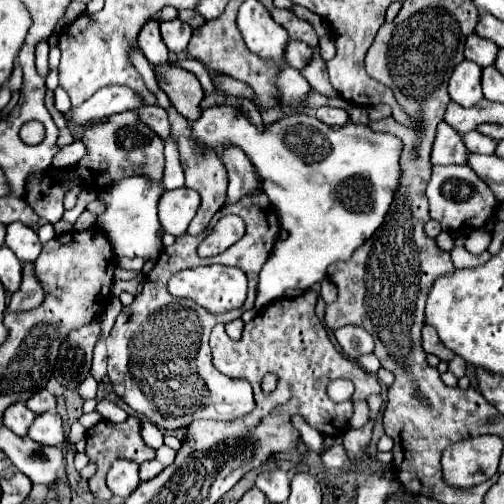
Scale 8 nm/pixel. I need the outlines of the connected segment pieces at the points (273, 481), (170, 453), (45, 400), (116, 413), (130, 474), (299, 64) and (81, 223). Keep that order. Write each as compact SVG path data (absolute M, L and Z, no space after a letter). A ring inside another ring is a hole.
M268 469L256 477L256 487L270 503L286 503L290 493L290 479L282 469Z
M162 445L160 449L156 449L156 459L166 467L166 465L170 465L172 461L174 461L174 457L176 457L176 451L174 449L170 449L168 445Z
M42 389L42 391L38 391L36 395L32 395L32 397L26 401L26 405L28 405L30 411L34 411L34 413L38 415L38 413L54 411L54 409L56 409L56 399L54 399L54 395L50 395L46 389Z
M100 399L96 405L96 411L102 415L102 419L110 421L110 423L122 423L128 413L124 409L120 409L116 403L112 403L110 399Z
M118 459L108 471L108 487L118 497L128 497L140 485L138 463Z
M288 39L288 47L284 51L284 57L288 59L288 63L296 69L302 69L310 59L312 59L312 47L306 43L300 43L296 39ZM308 47L308 53L306 53Z
M84 211L84 213L78 217L78 221L74 223L74 229L76 229L76 231L88 231L88 229L94 227L94 223L96 223L96 217L94 217L90 211Z

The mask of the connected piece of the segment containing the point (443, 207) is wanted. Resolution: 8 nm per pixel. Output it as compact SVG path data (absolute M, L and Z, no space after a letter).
M466 165L432 167L432 177L426 187L426 197L430 201L430 217L442 225L442 231L482 227L496 213L498 207L498 201L494 199L488 185Z

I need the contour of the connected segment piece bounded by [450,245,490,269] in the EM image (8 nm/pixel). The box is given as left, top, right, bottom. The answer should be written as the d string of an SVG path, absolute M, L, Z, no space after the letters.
M456 245L452 251L450 251L450 255L452 255L452 261L454 261L454 267L474 267L474 265L482 265L482 263L486 263L488 259L490 259L490 253L488 251L484 251L482 255L472 255L470 251L466 251L462 245Z

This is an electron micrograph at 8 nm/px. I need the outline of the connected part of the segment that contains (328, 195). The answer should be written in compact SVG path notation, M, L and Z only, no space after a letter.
M214 105L204 109L200 119L192 123L190 137L196 141L198 151L202 153L208 149L222 155L224 147L238 145L254 165L256 173L262 177L262 187L274 205L281 229L288 231L288 239L274 245L272 255L260 271L256 309L284 297L288 289L308 291L326 279L326 269L330 263L350 259L352 251L382 225L400 177L400 139L388 133L374 133L368 125L354 125L352 121L348 121L344 127L326 127L308 113L292 113L260 131L240 109L230 105Z

